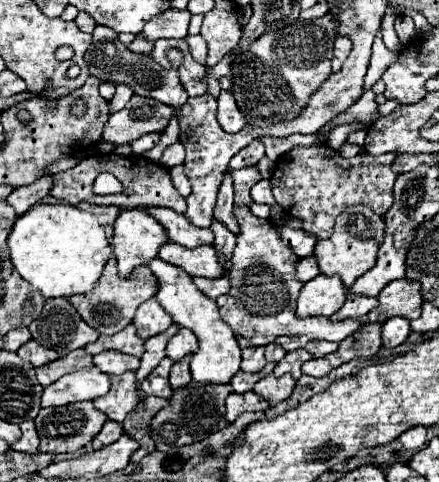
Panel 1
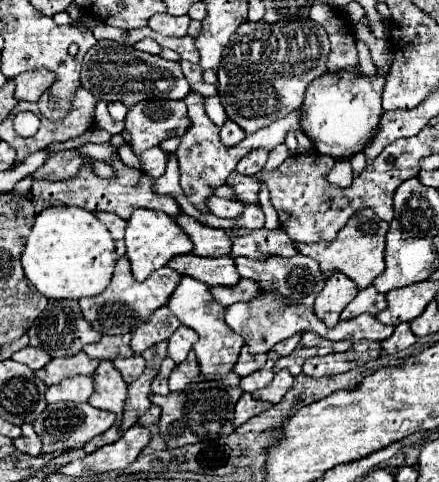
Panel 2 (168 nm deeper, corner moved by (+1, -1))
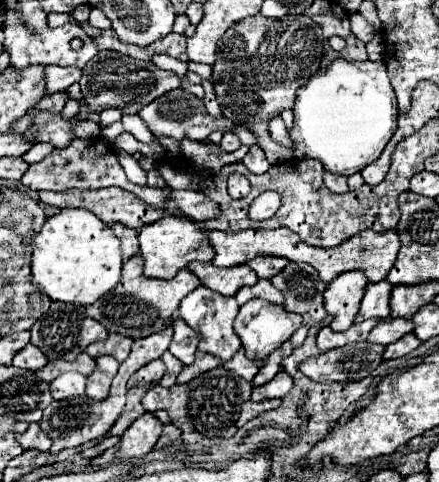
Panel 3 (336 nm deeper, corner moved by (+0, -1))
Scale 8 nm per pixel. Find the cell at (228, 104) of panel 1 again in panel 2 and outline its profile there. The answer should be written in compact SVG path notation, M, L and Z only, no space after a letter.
M226 120L226 124L220 128L220 140L224 146L236 146L244 136L244 130L232 120Z

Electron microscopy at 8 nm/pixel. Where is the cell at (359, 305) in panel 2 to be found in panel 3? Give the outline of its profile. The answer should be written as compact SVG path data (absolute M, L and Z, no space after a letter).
M385 280L369 284L365 290L365 296L361 300L359 312L355 316L355 322L363 322L367 318L387 318L391 312L391 308L389 308L391 290L393 290L393 286L389 286L389 282L385 282Z

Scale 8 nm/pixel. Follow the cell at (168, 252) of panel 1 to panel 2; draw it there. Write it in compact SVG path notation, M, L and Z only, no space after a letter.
M186 254L172 258L168 264L184 276L192 276L208 286L234 286L240 282L240 274L230 256L226 258L202 258L196 254Z

